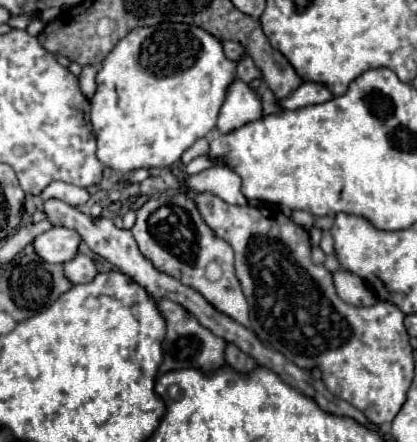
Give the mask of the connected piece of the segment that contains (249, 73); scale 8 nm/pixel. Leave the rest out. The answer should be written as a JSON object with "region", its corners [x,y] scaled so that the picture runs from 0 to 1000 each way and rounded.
{"region":[[[585,127],[585,131],[576,131],[576,136],[566,140],[566,172],[571,172],[576,181],[585,181],[590,190],[604,186],[609,176],[624,176],[624,163],[619,163],[619,154],[609,149],[609,140],[604,140],[600,127]]]}

